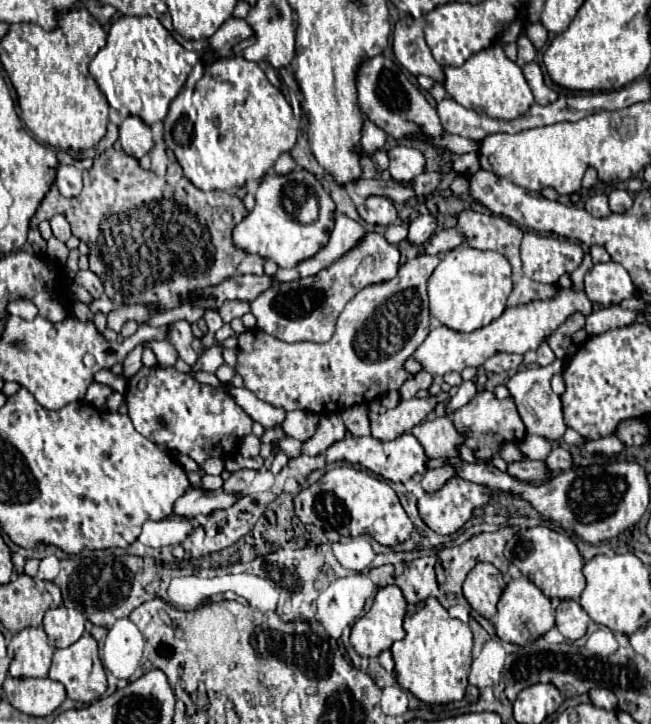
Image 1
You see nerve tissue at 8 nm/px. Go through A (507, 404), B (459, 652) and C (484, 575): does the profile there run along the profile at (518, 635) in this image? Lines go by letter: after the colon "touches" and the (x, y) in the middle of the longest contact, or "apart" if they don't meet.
A: apart
B: apart
C: touches (499, 600)

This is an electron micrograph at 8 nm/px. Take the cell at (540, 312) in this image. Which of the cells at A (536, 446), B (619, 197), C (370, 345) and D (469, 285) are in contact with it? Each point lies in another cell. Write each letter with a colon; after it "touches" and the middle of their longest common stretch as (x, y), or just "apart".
A: apart
B: apart
C: touches (423, 340)
D: touches (474, 329)

